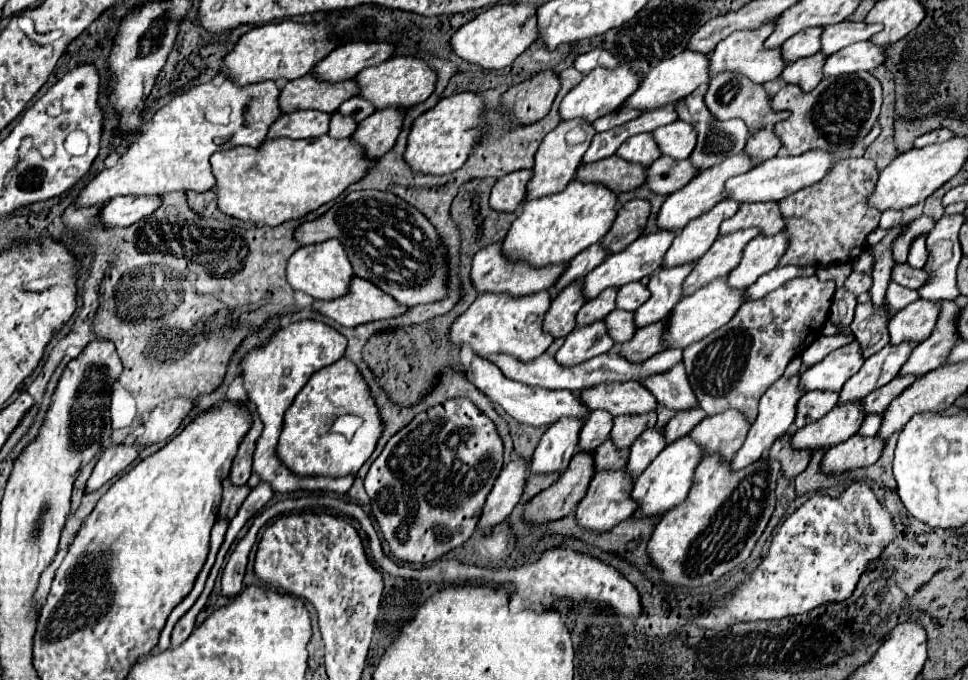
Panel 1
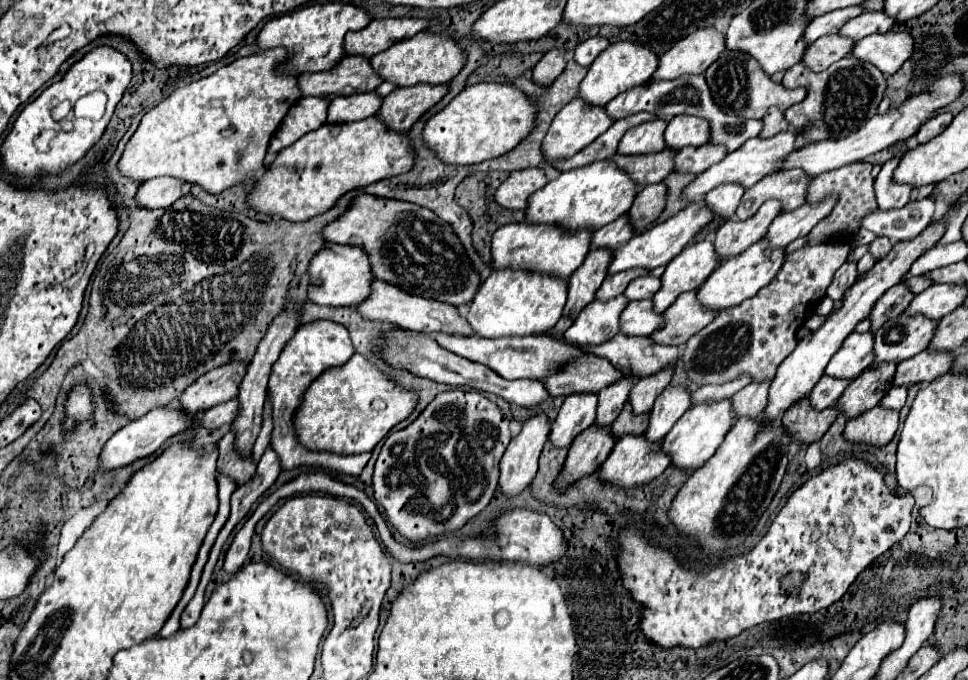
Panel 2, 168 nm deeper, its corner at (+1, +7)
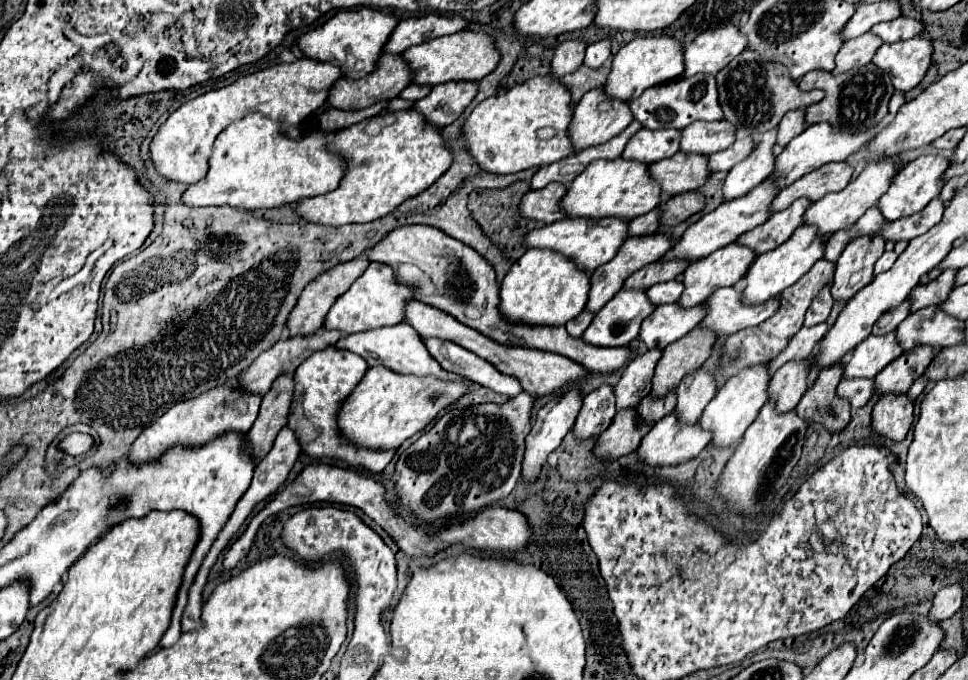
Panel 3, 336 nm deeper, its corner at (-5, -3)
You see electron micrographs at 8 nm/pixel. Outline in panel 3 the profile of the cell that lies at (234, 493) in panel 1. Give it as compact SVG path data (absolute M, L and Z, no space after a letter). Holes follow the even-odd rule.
M279 375L271 385L271 391L263 397L259 417L247 431L249 443L255 451L253 453L255 463L259 463L267 455L267 451L275 441L277 431L281 431L281 427L287 425L289 407L293 401L293 389L295 389L293 375Z

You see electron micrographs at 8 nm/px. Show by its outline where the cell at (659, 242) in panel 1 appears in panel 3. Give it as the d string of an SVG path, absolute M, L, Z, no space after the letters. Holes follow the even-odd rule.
M763 181L763 183L759 183L759 187L755 187L751 193L747 193L747 197L743 195L739 199L721 203L715 211L703 215L695 225L691 225L683 233L681 241L665 255L665 259L677 257L677 259L691 259L691 261L695 261L699 257L711 255L719 247L725 247L725 245L737 241L739 235L751 231L753 227L765 223L771 217L771 199L775 197L775 193L779 193L779 191L775 191L775 187L767 187L767 183Z

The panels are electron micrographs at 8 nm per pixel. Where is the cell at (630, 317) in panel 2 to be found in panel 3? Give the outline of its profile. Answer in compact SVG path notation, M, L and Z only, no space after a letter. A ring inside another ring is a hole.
M679 303L659 305L651 317L647 317L641 325L639 341L645 343L647 349L665 349L669 343L681 339L691 329L695 329L703 321L703 305L697 307L681 307Z

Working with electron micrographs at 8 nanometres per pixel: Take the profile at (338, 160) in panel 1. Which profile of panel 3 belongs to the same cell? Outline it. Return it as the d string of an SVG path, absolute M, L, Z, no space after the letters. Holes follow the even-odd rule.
M415 109L397 111L395 121L377 135L367 133L367 123L369 121L361 121L335 133L331 147L347 159L349 169L335 191L303 199L295 205L305 221L335 227L375 221L429 189L453 163L453 153L443 139L443 129L431 123L427 125L423 115Z

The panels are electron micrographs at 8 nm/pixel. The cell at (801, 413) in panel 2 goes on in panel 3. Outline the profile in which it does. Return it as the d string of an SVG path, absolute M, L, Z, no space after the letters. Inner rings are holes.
M835 363L827 369L821 369L815 383L807 389L803 399L797 405L797 413L813 423L821 423L827 431L843 431L851 421L851 405L847 399L839 399L835 395L839 381L843 379L843 363Z

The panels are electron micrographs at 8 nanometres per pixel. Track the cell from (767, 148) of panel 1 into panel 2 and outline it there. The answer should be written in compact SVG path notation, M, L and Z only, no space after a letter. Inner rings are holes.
M771 107L767 111L767 115L763 117L763 129L761 129L759 137L769 139L769 137L775 137L777 133L787 131L787 129L789 129L789 125L787 125L787 121L783 117L783 111L779 111L777 107Z

